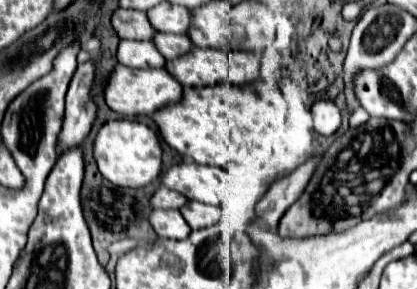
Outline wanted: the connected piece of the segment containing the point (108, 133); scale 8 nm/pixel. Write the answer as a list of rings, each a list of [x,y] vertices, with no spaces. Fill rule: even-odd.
[[[128,119],[108,121],[100,127],[94,139],[94,159],[98,171],[116,187],[144,187],[152,183],[162,169],[162,149],[158,135],[148,125]]]

